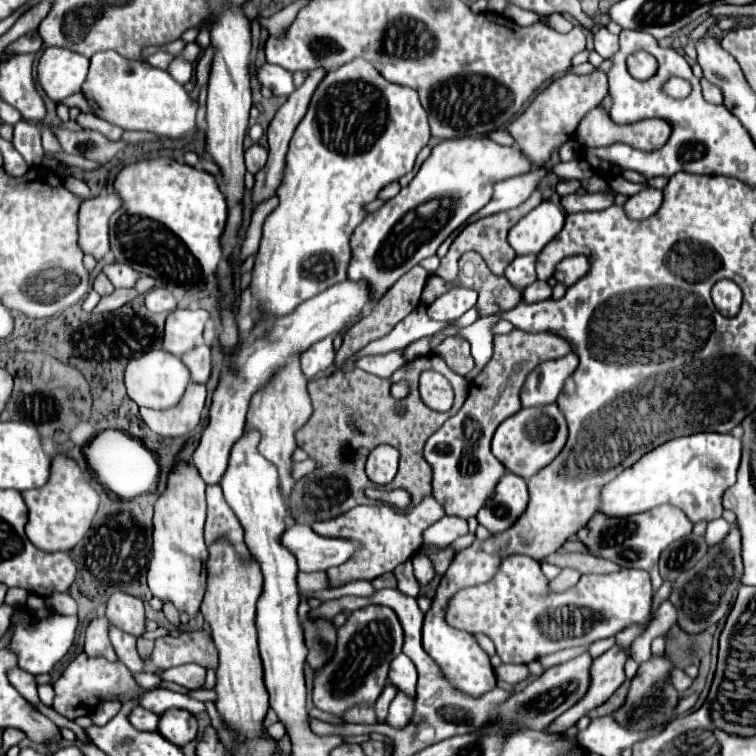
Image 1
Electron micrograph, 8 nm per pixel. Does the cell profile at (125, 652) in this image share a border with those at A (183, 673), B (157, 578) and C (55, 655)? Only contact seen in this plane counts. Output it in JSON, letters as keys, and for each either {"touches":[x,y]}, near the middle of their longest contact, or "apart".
{"A":"apart","B":"apart","C":"apart"}

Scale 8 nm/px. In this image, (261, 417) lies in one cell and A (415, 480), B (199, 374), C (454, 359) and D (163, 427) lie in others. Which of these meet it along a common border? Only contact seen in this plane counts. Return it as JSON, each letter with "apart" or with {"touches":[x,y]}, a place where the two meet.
{"A":{"touches":[309,416]},"B":"apart","C":"apart","D":"apart"}

